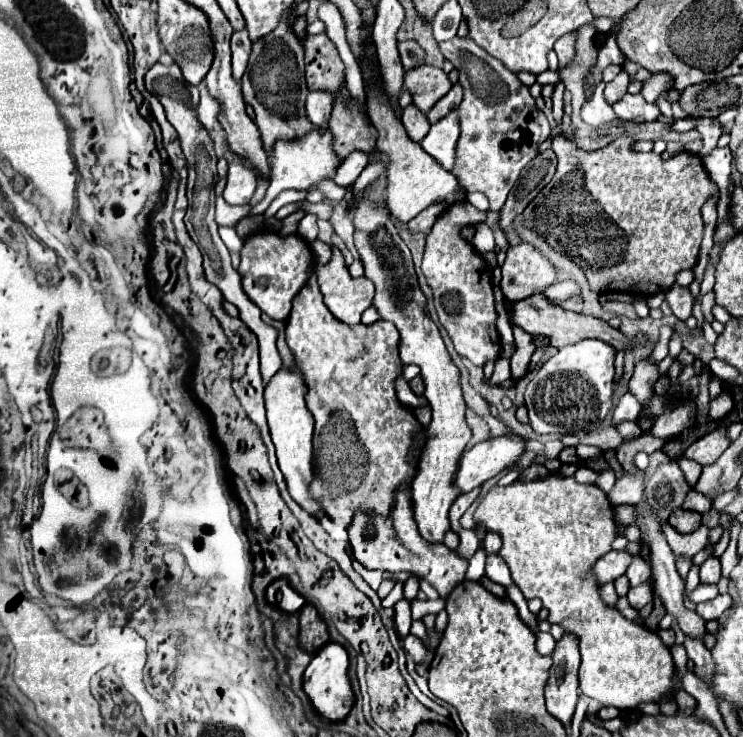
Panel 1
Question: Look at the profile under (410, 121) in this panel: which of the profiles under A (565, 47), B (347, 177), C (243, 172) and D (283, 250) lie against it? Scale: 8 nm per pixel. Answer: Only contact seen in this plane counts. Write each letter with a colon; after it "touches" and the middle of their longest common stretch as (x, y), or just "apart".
A: apart
B: apart
C: apart
D: apart

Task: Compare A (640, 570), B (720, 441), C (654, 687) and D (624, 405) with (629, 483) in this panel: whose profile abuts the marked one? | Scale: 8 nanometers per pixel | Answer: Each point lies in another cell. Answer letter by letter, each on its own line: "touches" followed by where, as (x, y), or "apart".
A: apart
B: apart
C: touches (609, 501)
D: apart

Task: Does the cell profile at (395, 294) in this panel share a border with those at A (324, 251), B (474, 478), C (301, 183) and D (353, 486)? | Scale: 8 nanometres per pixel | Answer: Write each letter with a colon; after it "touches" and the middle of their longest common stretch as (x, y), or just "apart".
A: apart
B: touches (455, 473)
C: apart
D: touches (399, 337)

